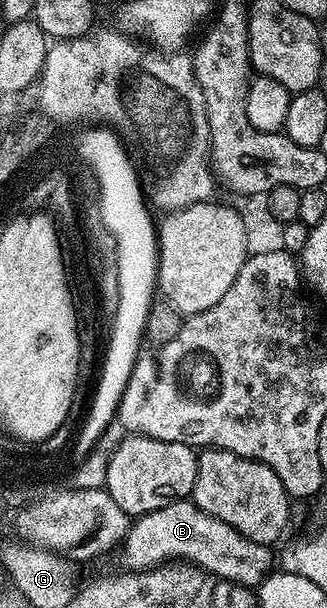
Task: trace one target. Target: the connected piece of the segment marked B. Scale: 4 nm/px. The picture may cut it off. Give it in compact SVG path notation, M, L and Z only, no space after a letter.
M180 499L178 503L140 516L123 544L125 559L129 562L126 564L130 568L144 569L164 561L184 561L218 579L250 589L260 588L274 574L273 550L270 544L251 541L243 537L243 533L231 529L231 525L203 513L189 499Z

